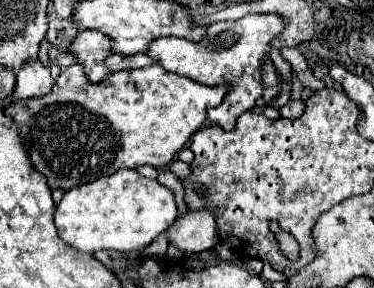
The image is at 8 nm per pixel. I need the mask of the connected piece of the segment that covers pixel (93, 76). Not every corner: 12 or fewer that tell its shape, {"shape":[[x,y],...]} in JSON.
{"shape":[[93,29],[81,31],[69,51],[85,65],[91,83],[111,71],[105,57],[111,37]]}

